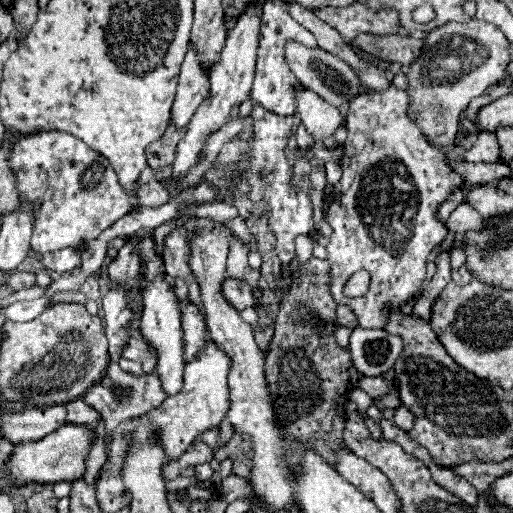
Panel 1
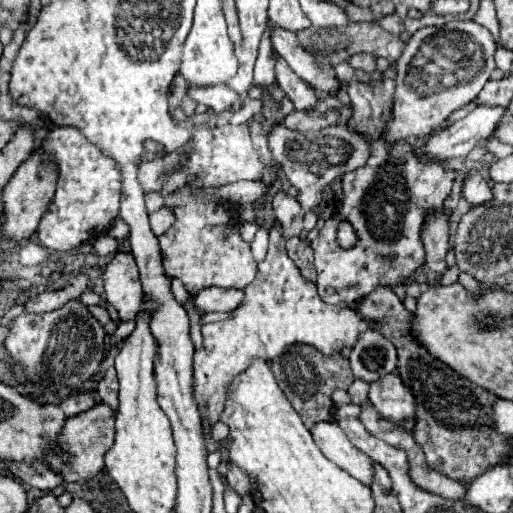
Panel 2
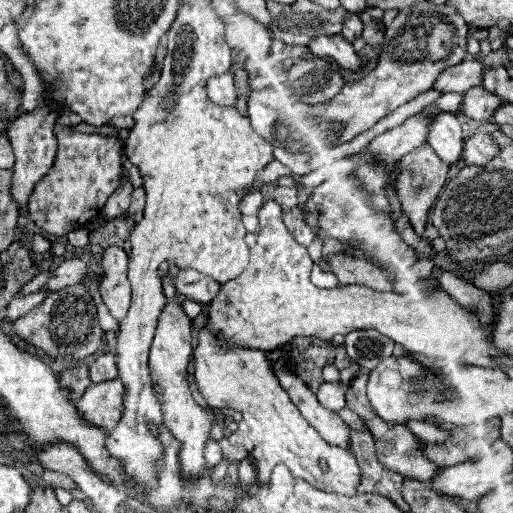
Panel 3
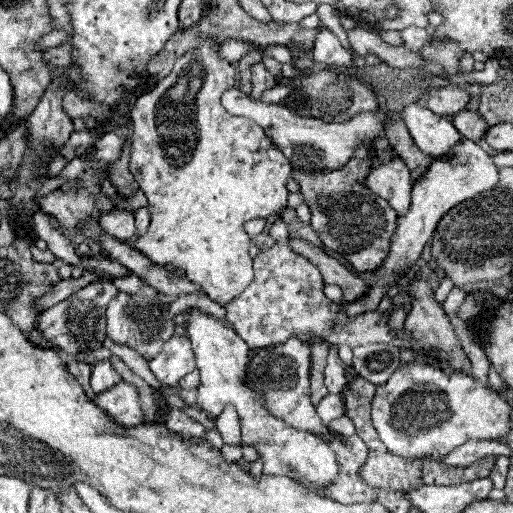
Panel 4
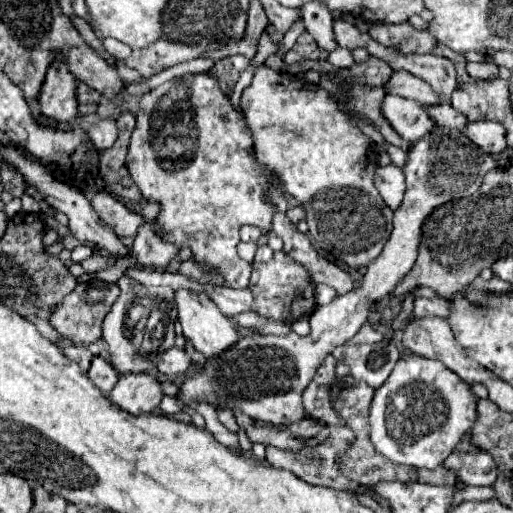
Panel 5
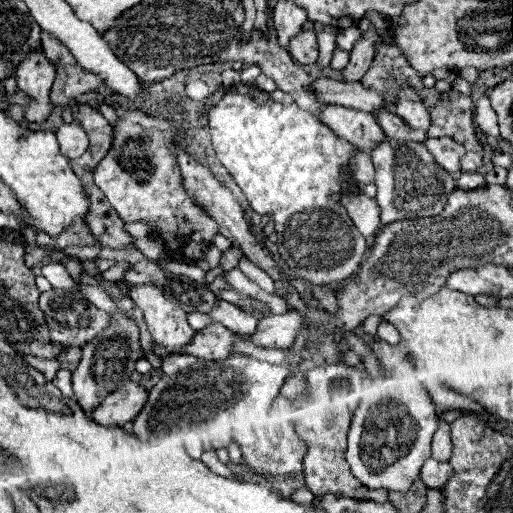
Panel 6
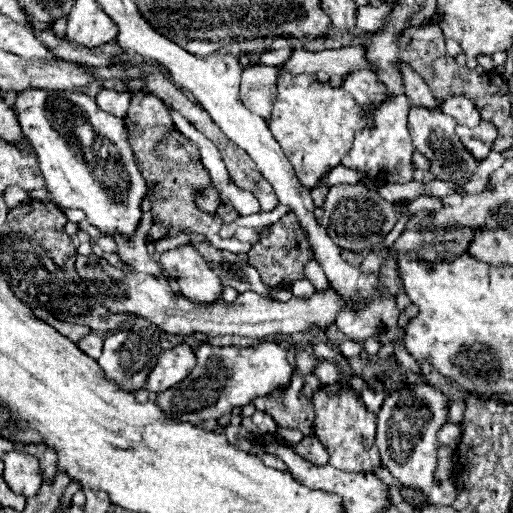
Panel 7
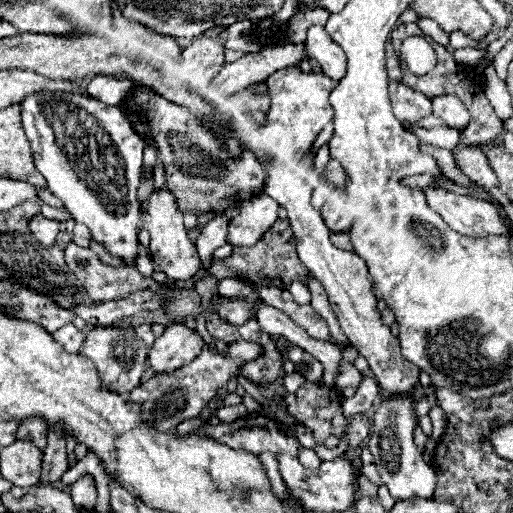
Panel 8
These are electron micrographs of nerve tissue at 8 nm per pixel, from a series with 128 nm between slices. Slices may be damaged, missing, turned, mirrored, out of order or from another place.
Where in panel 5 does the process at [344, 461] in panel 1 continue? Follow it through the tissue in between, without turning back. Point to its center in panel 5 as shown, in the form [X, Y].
[264, 377]

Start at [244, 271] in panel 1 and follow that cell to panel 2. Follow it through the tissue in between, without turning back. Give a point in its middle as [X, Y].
[280, 309]

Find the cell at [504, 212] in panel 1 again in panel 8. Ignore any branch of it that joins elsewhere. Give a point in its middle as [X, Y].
[332, 60]

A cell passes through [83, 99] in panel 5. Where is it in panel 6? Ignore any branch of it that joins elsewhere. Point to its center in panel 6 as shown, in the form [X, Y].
[71, 81]

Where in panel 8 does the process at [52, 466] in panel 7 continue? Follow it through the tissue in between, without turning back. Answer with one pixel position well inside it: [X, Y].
[34, 431]

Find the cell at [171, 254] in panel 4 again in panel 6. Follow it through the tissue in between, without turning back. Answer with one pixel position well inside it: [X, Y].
[140, 175]

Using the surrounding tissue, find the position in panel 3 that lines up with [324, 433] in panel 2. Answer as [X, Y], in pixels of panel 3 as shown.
[321, 418]

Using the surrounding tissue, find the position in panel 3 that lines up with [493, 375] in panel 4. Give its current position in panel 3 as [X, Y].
[485, 350]

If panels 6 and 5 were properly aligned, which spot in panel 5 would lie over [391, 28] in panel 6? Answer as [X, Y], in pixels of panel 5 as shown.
[419, 8]

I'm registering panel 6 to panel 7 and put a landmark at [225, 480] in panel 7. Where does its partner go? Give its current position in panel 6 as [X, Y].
[200, 504]

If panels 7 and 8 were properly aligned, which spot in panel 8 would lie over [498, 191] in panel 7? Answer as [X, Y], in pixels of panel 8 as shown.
[484, 178]

